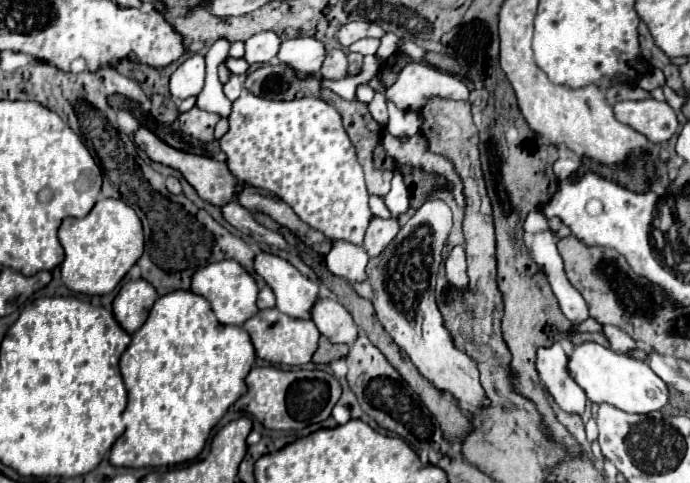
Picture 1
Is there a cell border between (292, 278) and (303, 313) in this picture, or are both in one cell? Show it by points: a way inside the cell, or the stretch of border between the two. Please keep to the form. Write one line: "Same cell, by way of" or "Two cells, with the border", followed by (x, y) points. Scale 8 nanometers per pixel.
Same cell, by way of (294, 296)

